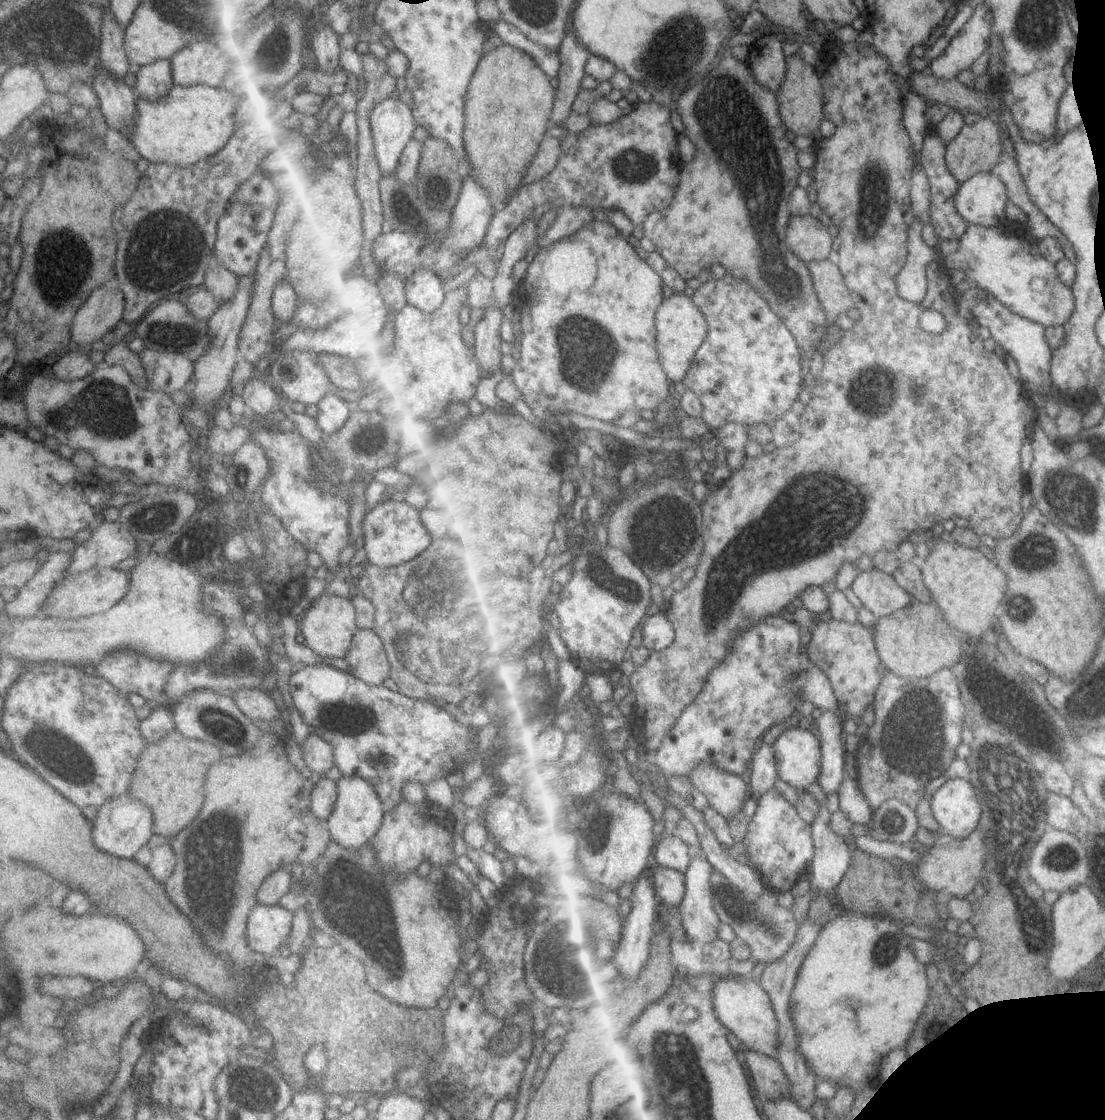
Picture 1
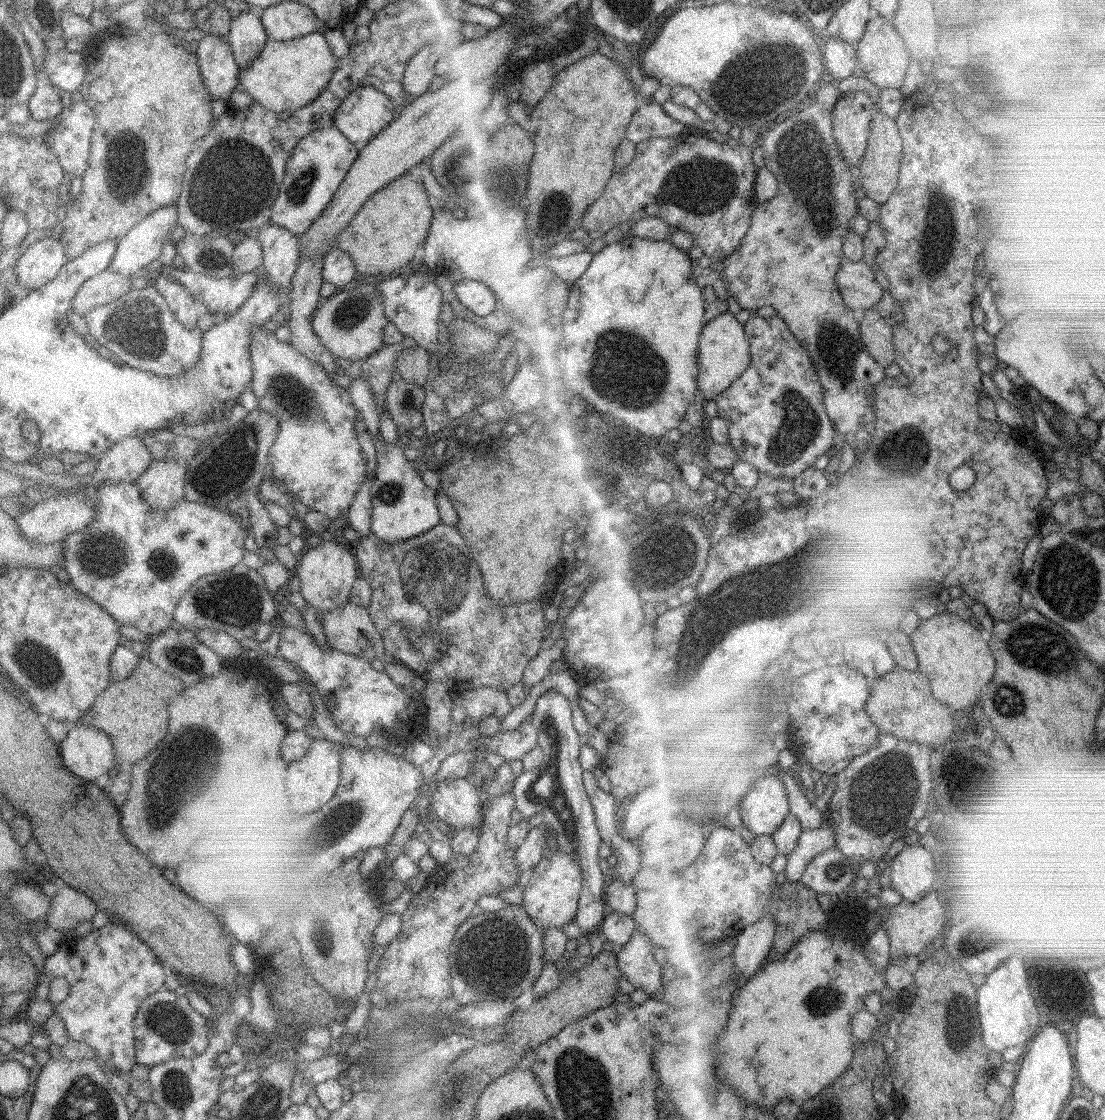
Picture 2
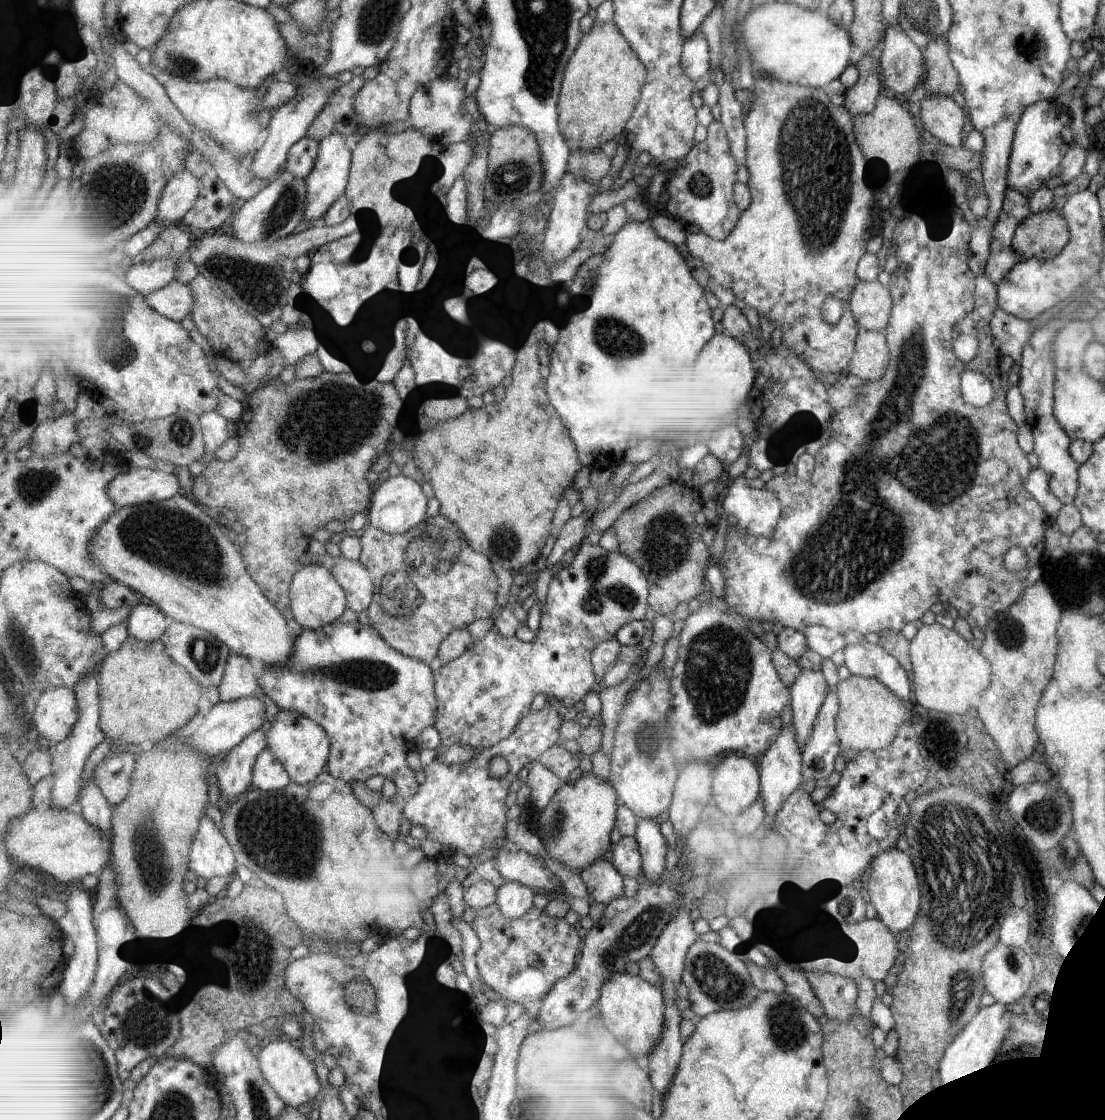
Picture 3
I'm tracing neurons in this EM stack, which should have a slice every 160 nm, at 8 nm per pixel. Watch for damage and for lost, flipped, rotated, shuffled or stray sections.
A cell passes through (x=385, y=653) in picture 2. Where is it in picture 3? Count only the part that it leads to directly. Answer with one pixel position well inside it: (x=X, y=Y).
(x=359, y=582)

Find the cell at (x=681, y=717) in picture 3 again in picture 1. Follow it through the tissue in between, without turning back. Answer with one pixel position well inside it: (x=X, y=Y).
(x=765, y=677)

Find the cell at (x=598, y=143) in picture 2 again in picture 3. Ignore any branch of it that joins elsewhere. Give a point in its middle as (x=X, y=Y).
(x=605, y=81)

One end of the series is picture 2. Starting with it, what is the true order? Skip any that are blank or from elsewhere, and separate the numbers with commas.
2, 1, 3

